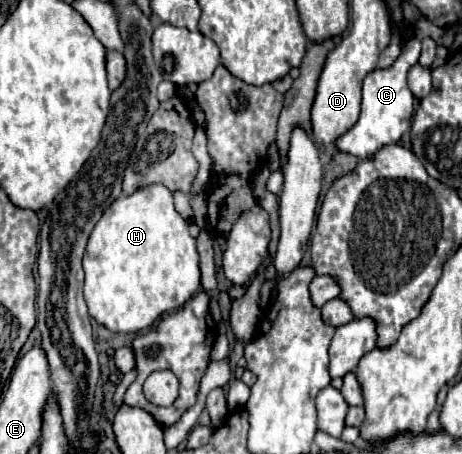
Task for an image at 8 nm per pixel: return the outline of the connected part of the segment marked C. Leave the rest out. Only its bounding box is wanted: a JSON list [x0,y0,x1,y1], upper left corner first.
[337,38,421,158]

